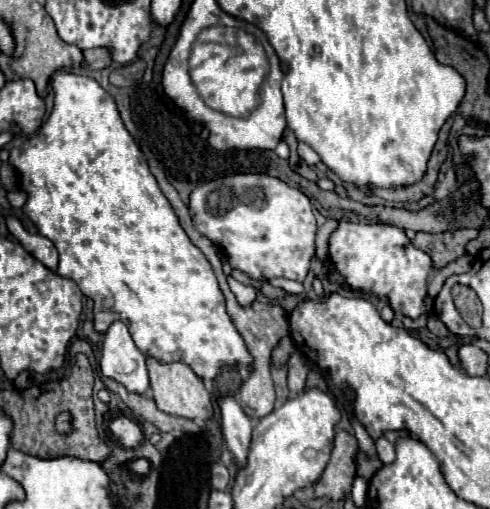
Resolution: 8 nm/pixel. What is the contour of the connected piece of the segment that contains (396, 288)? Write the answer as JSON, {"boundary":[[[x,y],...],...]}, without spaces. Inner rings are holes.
{"boundary":[[[340,221],[330,237],[330,261],[344,275],[352,289],[370,291],[378,297],[388,297],[390,307],[412,319],[426,313],[426,279],[432,269],[430,257],[412,245],[406,233],[394,225],[362,225]]]}

